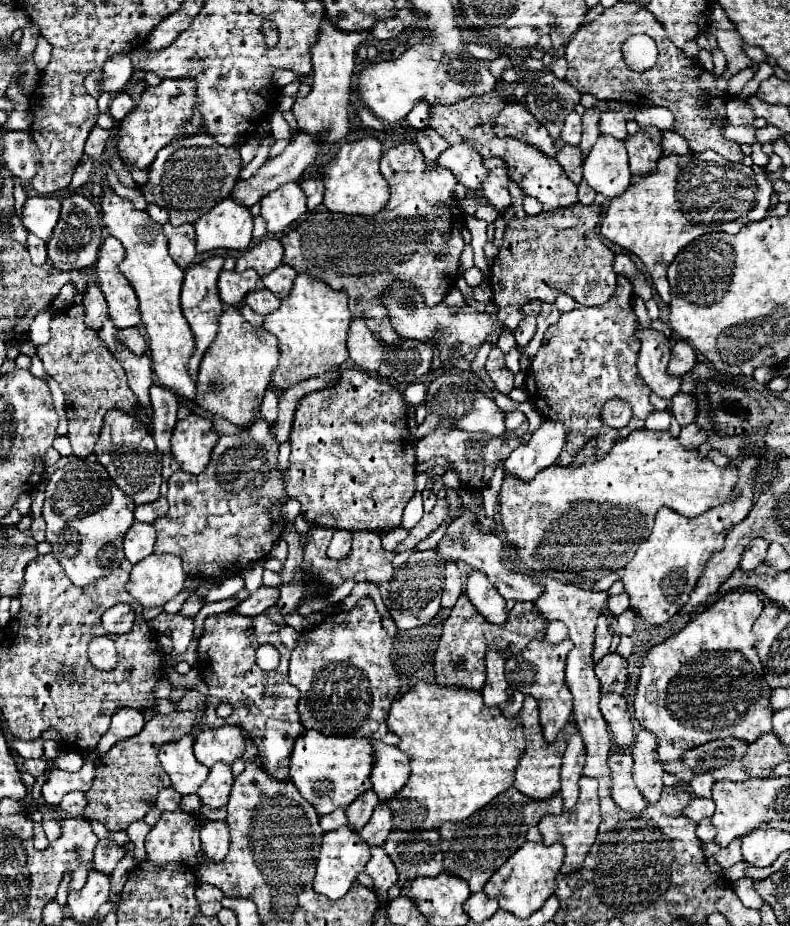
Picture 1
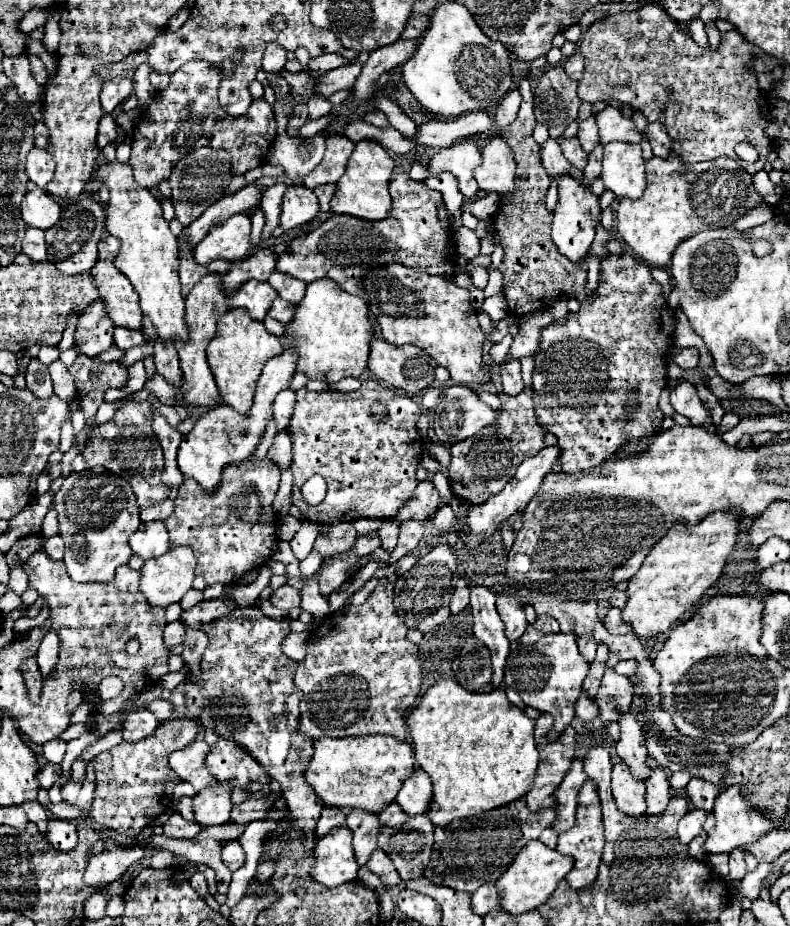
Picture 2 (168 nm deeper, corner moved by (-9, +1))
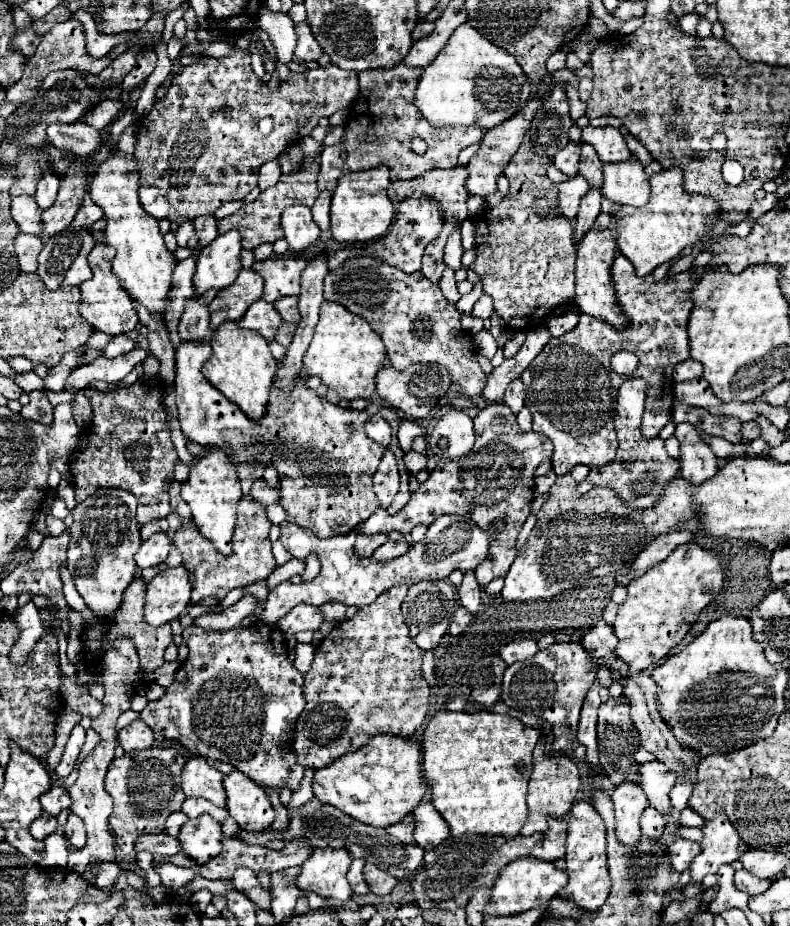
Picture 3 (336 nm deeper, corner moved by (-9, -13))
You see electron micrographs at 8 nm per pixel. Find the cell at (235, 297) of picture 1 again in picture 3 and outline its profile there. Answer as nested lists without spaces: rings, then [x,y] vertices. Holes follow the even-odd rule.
[[[256,300],[246,310],[246,314],[242,316],[242,320],[238,324],[242,328],[248,328],[248,330],[254,330],[254,332],[262,334],[268,342],[272,342],[274,336],[276,336],[276,330],[282,324],[282,320],[280,320],[280,314],[274,310],[272,304],[264,302],[264,300]]]

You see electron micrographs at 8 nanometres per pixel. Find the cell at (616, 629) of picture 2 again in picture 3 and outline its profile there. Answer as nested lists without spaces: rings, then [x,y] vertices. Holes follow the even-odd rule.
[[[604,620],[594,622],[594,626],[582,636],[582,646],[594,658],[604,658],[604,656],[612,654],[616,650],[616,644],[618,644],[618,640],[614,636],[614,630]]]

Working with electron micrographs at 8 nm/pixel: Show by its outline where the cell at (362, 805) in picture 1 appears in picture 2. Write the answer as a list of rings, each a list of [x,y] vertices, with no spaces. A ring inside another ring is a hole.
[[[352,810],[348,814],[346,826],[354,832],[354,854],[360,866],[364,866],[370,854],[378,846],[378,834],[380,834],[378,814],[364,812],[364,810]]]

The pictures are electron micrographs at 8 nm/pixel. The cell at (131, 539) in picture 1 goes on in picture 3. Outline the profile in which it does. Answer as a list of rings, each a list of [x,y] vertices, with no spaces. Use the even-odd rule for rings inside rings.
[[[156,532],[146,542],[142,542],[140,550],[136,552],[136,564],[138,564],[138,568],[158,566],[168,558],[168,552],[170,552],[168,534],[166,532]]]

